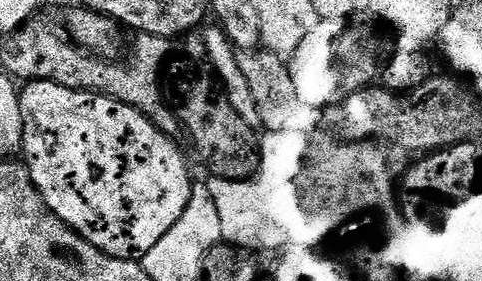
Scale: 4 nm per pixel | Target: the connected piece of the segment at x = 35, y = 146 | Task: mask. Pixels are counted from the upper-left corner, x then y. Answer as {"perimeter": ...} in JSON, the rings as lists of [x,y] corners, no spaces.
{"perimeter":[[[31,81],[27,88],[19,91],[19,113],[22,119],[21,159],[31,175],[31,181],[39,194],[43,196],[43,204],[46,205],[57,218],[65,225],[69,225],[85,241],[89,241],[97,249],[101,249],[106,255],[112,255],[118,259],[135,259],[146,255],[165,233],[173,227],[184,212],[188,204],[188,197],[193,186],[193,178],[187,172],[187,163],[179,152],[179,147],[174,138],[167,136],[163,131],[153,125],[151,119],[137,110],[136,107],[125,105],[116,99],[110,99],[107,95],[98,95],[92,91],[78,91],[77,89],[65,89],[61,85],[53,85],[49,81]]]}

